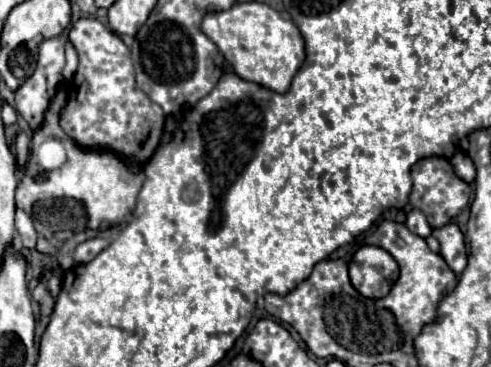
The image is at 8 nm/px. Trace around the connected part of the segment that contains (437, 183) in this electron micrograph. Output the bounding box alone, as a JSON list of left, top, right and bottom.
[409,157,471,229]

